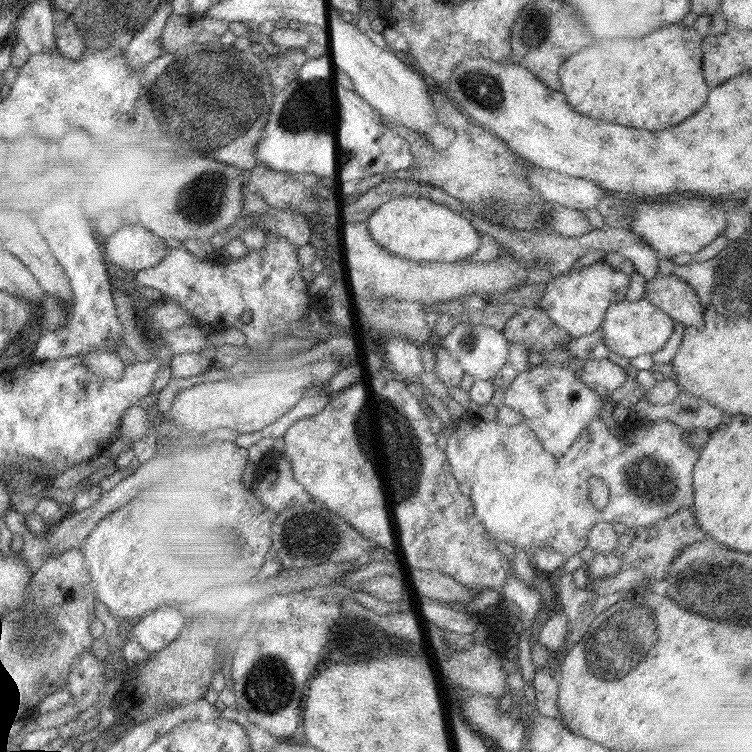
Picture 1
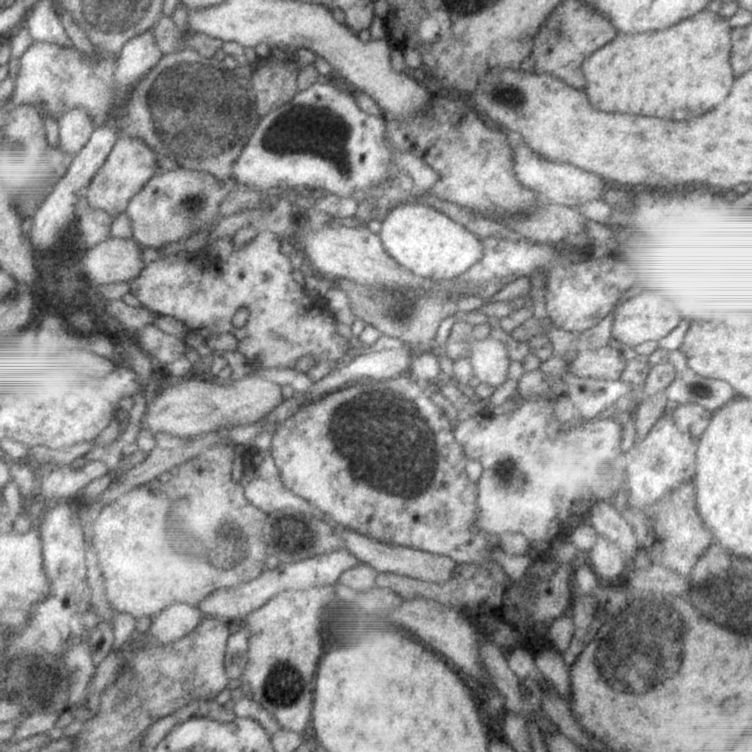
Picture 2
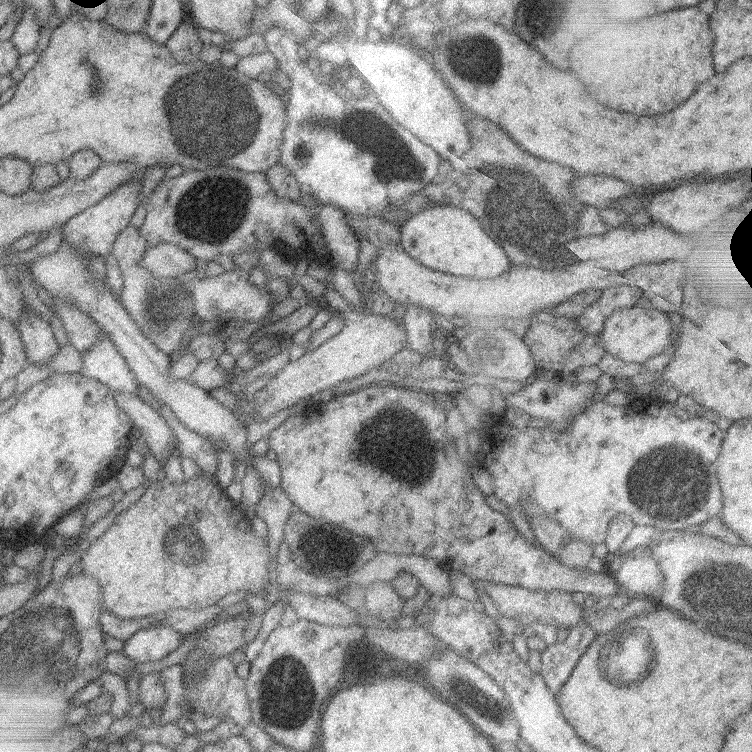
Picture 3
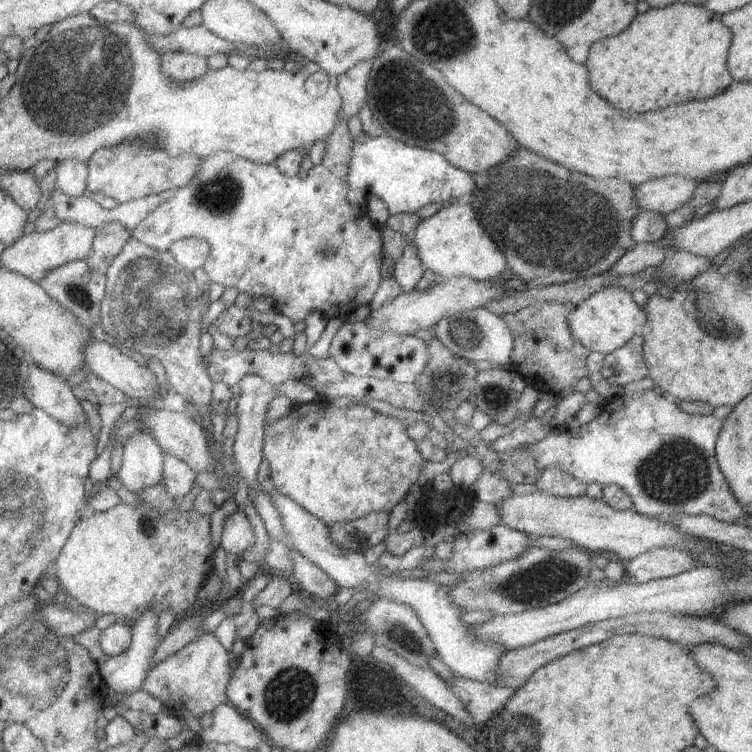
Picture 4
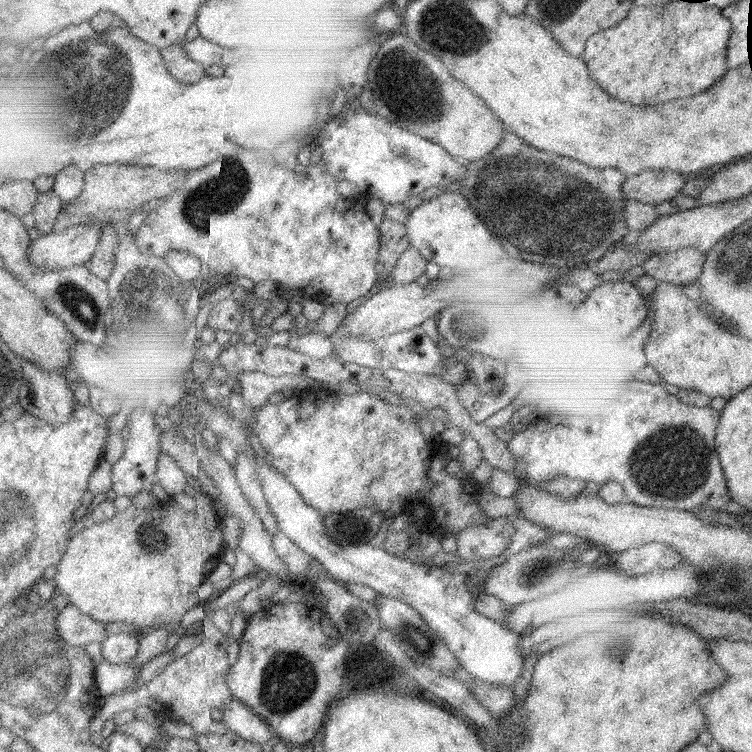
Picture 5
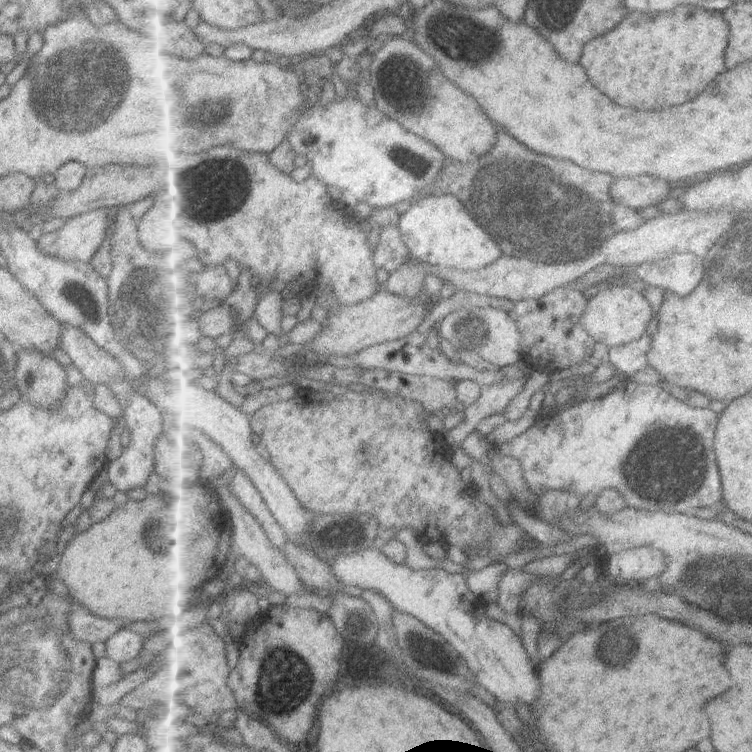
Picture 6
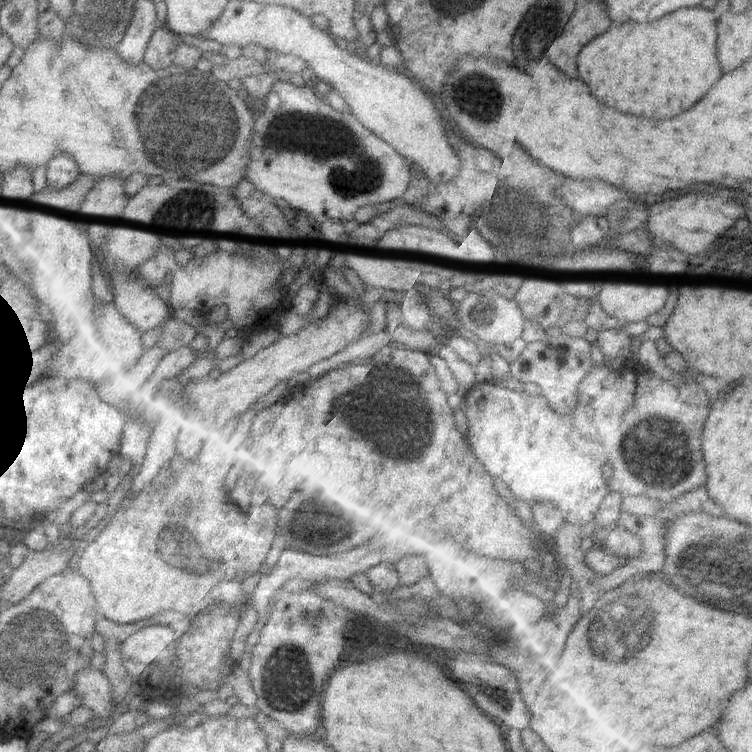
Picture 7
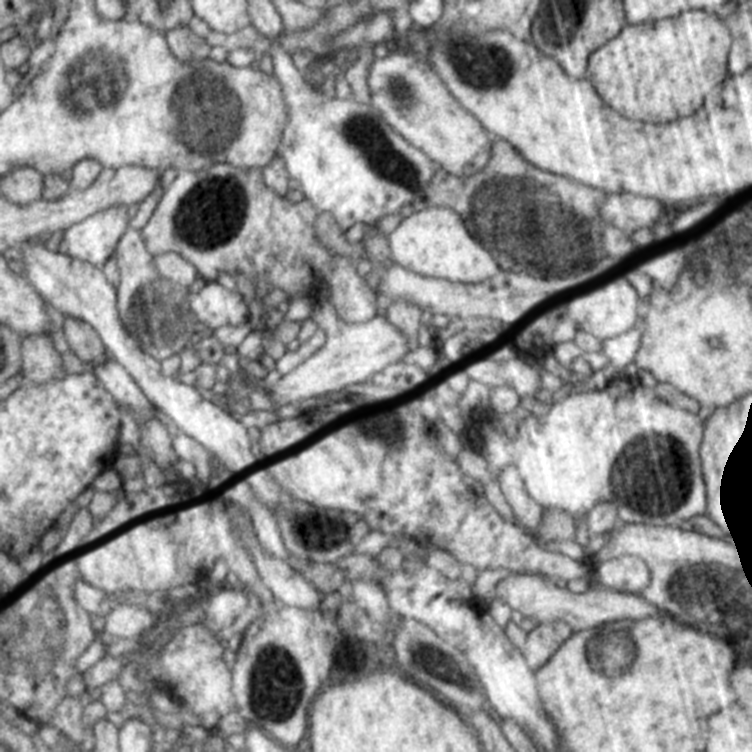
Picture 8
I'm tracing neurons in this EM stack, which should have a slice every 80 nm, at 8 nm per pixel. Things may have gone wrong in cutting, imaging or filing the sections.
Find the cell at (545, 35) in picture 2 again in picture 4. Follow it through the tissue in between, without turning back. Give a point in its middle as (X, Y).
(585, 0)

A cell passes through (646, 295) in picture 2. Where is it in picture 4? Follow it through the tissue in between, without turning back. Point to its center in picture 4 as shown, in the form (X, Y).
(604, 321)

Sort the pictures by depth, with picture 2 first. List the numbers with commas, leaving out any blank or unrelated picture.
2, 1, 7, 3, 8, 6, 5, 4

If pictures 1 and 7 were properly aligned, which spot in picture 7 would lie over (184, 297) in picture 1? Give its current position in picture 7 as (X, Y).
(166, 291)

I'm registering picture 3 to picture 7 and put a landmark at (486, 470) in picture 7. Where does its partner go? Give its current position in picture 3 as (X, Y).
(495, 502)

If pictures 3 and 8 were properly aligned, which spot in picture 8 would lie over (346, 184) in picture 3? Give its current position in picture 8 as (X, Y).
(332, 184)

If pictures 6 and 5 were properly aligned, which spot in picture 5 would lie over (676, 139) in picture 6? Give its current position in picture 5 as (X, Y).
(677, 137)

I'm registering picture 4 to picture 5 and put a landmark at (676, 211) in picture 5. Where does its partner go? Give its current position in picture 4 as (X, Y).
(675, 221)

